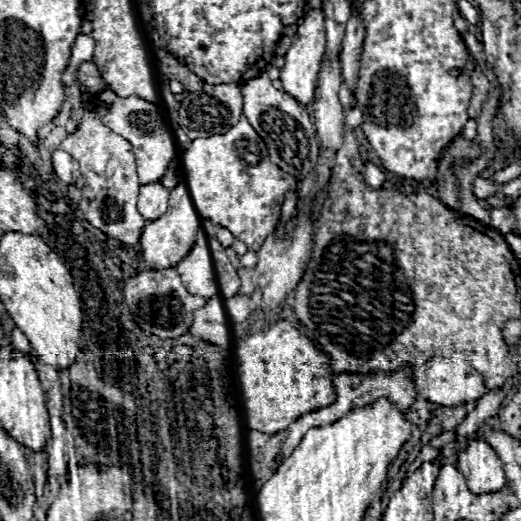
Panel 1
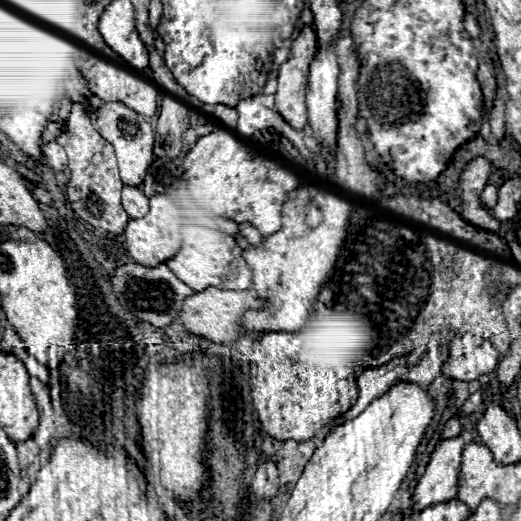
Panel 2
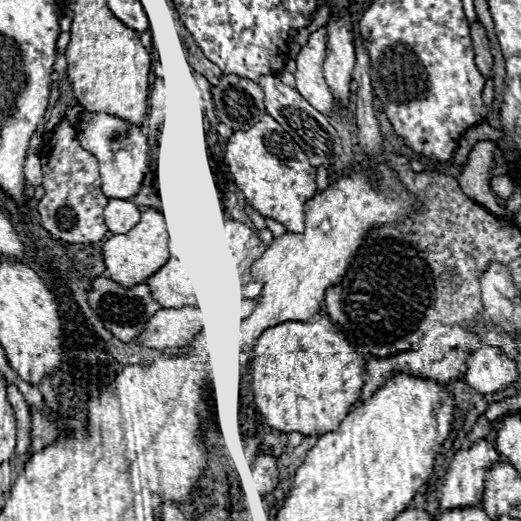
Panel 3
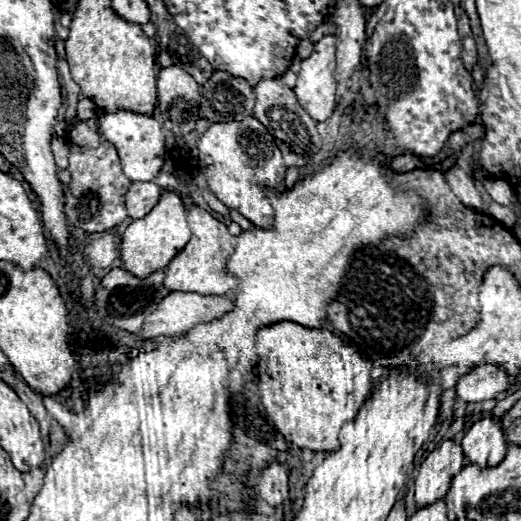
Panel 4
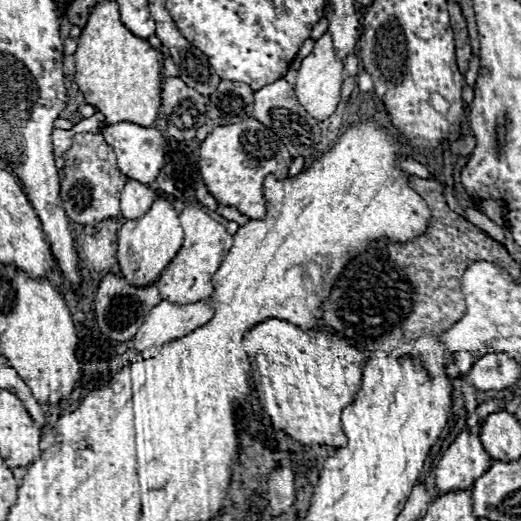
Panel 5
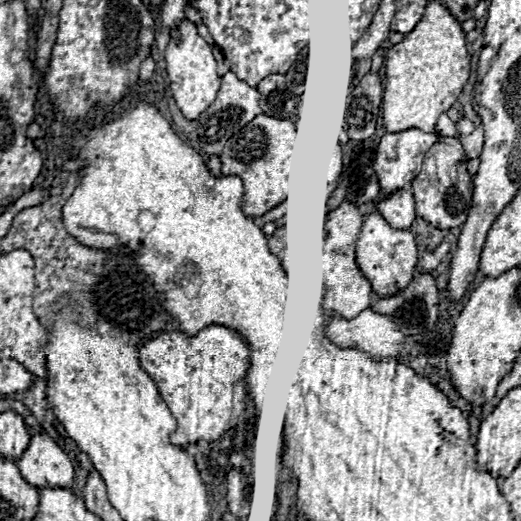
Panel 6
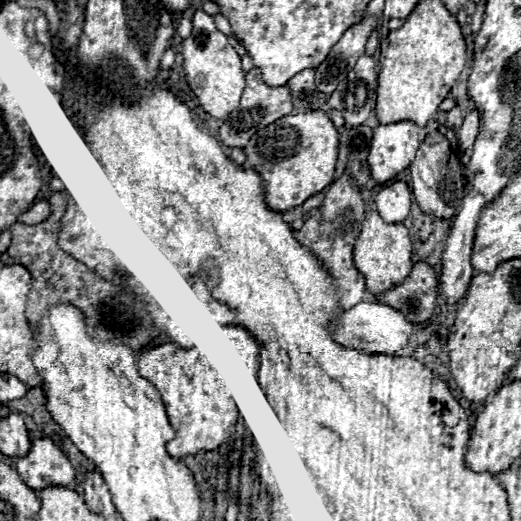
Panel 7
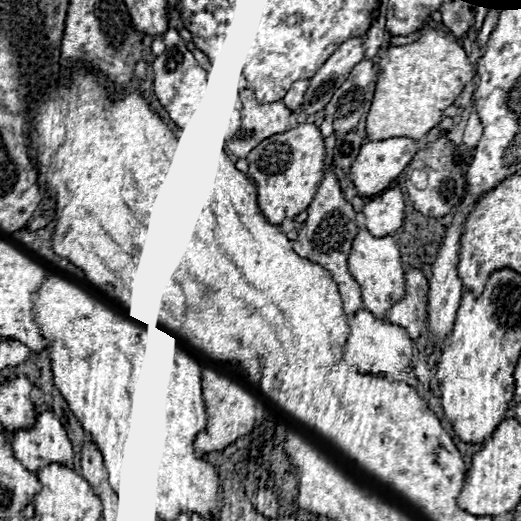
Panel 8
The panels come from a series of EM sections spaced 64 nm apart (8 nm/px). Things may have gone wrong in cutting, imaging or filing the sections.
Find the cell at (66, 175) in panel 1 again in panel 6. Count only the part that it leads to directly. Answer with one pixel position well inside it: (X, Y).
(472, 144)

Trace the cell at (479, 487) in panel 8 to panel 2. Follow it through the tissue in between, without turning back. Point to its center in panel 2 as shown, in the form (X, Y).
(6, 397)

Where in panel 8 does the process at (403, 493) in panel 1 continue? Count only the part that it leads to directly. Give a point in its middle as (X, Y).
(48, 443)

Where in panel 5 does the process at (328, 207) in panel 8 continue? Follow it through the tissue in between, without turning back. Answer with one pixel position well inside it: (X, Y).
(189, 276)

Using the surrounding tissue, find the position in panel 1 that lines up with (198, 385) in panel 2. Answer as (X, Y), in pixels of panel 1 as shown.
(203, 382)

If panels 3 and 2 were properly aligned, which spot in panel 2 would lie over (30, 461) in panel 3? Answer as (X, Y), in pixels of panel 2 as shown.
(54, 442)

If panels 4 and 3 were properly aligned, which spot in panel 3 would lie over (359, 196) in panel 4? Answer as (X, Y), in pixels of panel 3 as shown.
(382, 190)

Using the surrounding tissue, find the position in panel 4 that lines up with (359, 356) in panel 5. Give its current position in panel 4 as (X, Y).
(370, 365)

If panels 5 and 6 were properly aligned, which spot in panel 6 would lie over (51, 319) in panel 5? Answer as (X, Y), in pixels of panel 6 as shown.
(483, 308)

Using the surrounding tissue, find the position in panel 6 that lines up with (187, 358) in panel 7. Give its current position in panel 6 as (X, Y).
(188, 348)

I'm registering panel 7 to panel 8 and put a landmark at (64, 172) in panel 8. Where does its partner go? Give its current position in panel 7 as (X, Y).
(96, 144)

